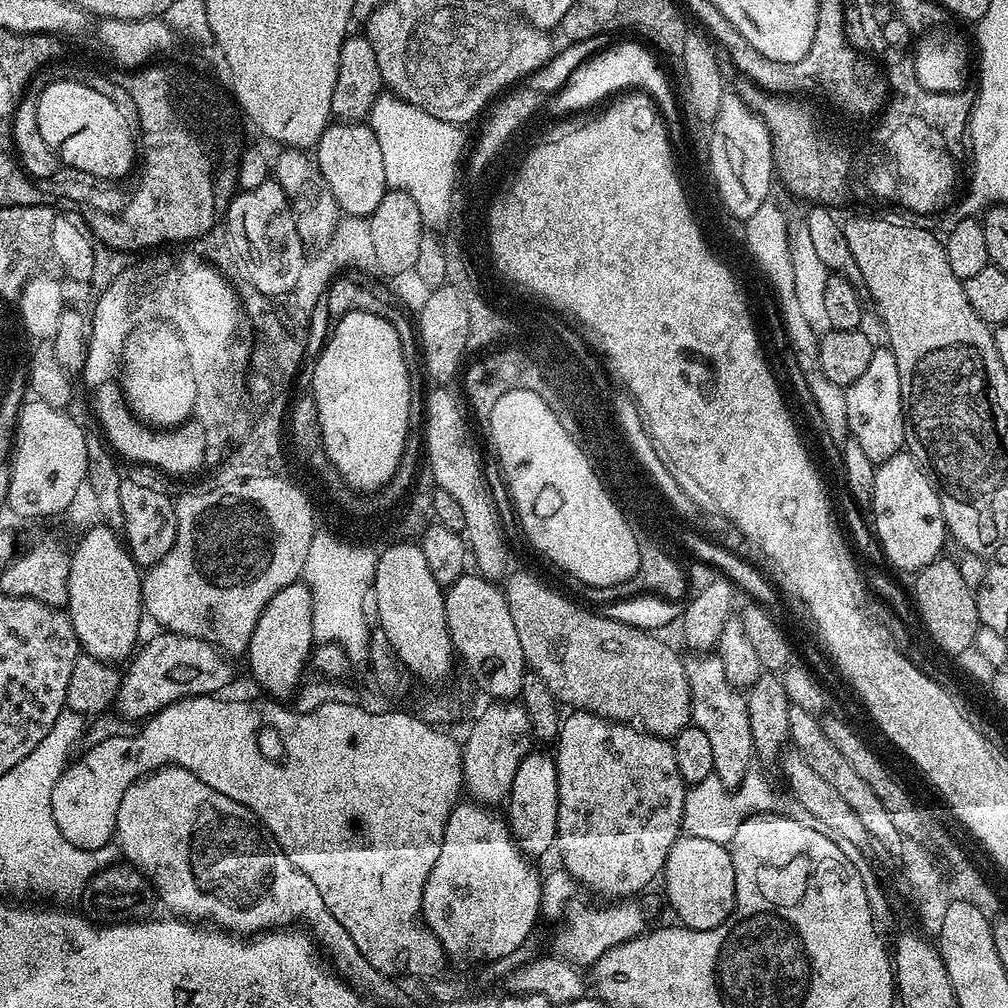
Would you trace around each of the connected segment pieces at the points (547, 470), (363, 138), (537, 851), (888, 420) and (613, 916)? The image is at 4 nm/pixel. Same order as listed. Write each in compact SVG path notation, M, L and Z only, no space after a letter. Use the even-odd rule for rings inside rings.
M514 389L504 392L498 402L487 409L486 416L488 432L496 447L495 459L508 484L516 519L527 543L532 543L549 560L549 565L560 568L569 577L581 580L582 585L587 587L612 587L634 577L639 570L639 550L623 510L600 480L587 454L563 428L554 410L550 410L550 406L538 394Z
M332 122L329 123L328 129L320 136L320 141L316 143L314 149L314 159L316 165L320 167L322 178L326 178L326 186L330 186L330 194L334 194L336 204L340 207L341 213L345 217L369 217L374 210L378 210L378 202L382 202L384 193L389 191L388 183L386 182L386 169L382 167L382 149L378 146L378 138L374 138L374 130L368 127L364 122Z
M529 750L526 758L522 758L522 766L518 766L518 774L514 774L514 782L510 786L506 801L508 829L512 831L512 837L516 840L516 844L529 858L544 856L548 851L550 853L553 851L556 843L556 827L558 826L558 770L556 762L549 753L547 756L544 752L536 751Z
M877 347L870 358L870 366L866 366L866 374L844 389L846 394L846 414L848 415L848 431L851 439L862 446L866 458L874 462L889 460L895 452L905 447L904 443L904 407L902 406L902 382L898 378L898 366L891 348Z
M614 902L604 906L608 908L591 908L588 904L573 903L566 912L568 924L559 925L561 928L557 930L556 937L552 940L551 951L578 966L595 964L610 949L625 944L645 931L644 912L638 905L632 903L636 902Z

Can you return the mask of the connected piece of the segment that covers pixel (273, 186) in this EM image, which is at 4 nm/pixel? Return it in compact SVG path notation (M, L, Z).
M270 178L262 182L262 186L254 186L254 190L237 191L237 196L228 204L226 222L230 226L230 234L234 234L234 246L242 253L248 267L248 277L262 294L273 298L287 297L295 288L295 283L301 277L302 266L306 259L306 241L296 232L296 223L290 202L276 179Z

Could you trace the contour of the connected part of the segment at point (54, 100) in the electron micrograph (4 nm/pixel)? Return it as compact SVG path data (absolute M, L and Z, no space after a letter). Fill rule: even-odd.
M53 80L41 91L36 105L38 130L42 130L42 138L46 138L46 146L50 146L50 150L58 157L61 165L76 167L86 174L94 174L99 180L113 182L123 181L122 178L131 170L132 163L134 168L138 160L138 144L134 139L133 125L126 118L122 118L121 111L105 95L98 94L97 90L92 90L82 81Z

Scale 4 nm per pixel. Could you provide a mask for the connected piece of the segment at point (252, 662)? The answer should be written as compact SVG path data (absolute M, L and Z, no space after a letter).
M297 582L278 590L278 594L274 594L274 598L270 598L266 610L262 610L262 614L258 618L258 626L254 626L254 634L248 643L246 661L248 660L248 668L252 671L253 678L268 691L265 693L271 699L277 702L288 702L295 697L297 688L305 679L304 664L306 668L313 651L312 591L308 589L307 584Z

